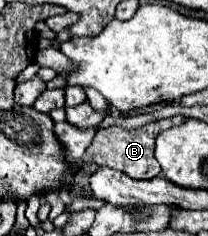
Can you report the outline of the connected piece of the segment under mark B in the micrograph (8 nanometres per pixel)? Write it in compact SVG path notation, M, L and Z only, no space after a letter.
M177 115L177 117L169 117L169 119L159 119L155 123L149 123L145 127L139 129L123 129L123 127L105 127L105 129L97 129L89 149L87 149L87 159L91 159L97 165L105 165L111 169L117 169L133 179L153 179L155 175L161 173L159 163L155 161L155 137L157 133L171 129L175 125L181 125L185 121L185 117Z

